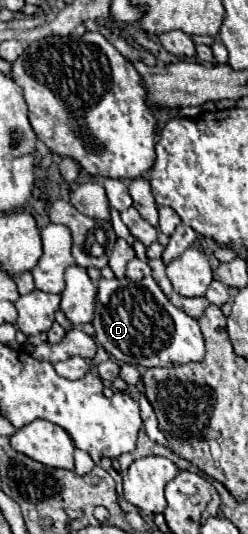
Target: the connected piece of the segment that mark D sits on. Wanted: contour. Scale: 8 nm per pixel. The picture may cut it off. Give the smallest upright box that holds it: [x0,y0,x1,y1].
[92,277,204,367]

